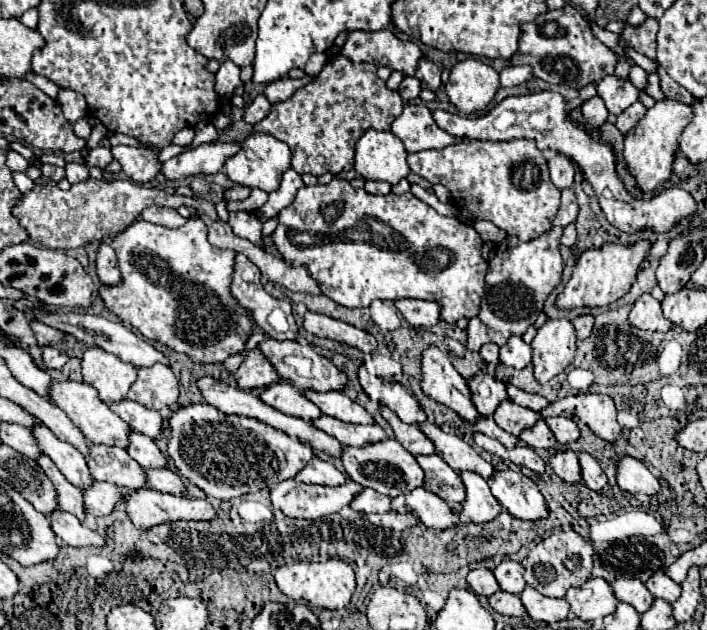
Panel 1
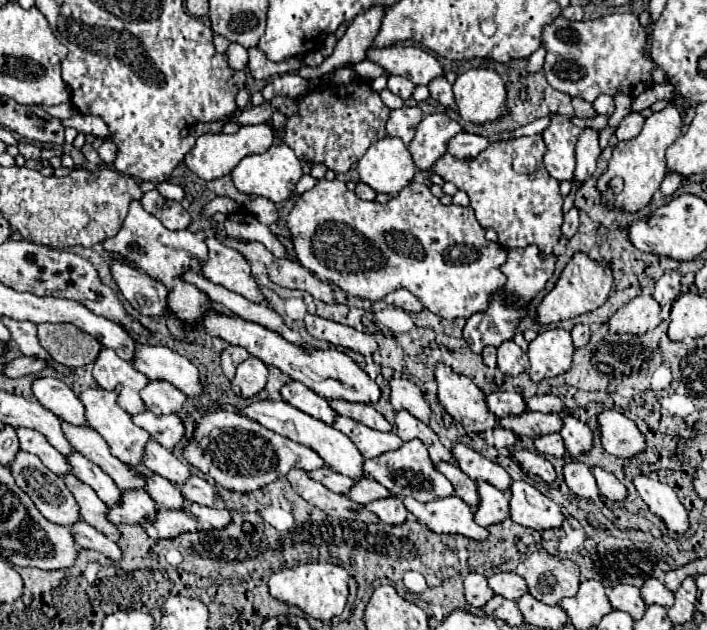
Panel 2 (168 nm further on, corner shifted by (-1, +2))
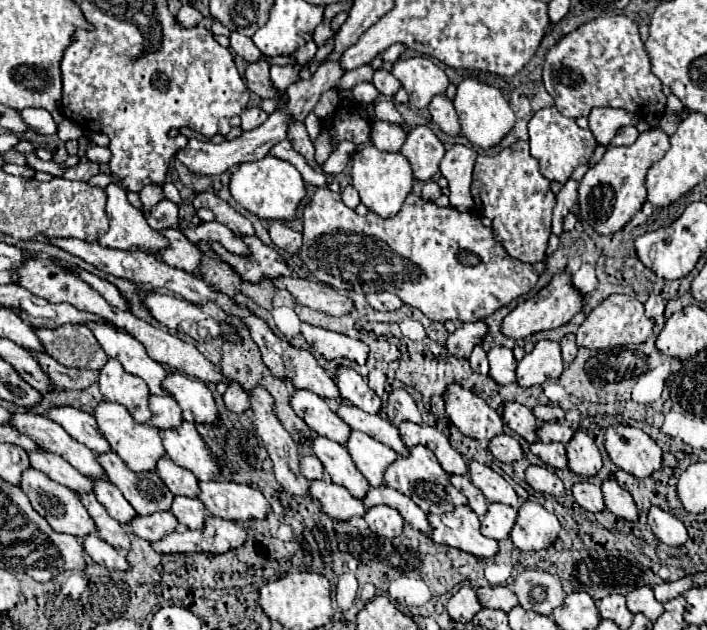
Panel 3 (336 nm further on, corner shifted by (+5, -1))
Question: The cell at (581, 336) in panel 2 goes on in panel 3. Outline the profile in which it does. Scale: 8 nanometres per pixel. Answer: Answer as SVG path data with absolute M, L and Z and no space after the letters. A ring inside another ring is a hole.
M568 333L562 341L560 341L560 347L562 347L562 359L564 363L572 363L576 353L578 353L578 347L576 347L576 339L574 339L574 333Z

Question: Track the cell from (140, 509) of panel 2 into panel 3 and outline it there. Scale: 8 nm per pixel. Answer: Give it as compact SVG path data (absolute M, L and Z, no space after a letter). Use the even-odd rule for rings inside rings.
M158 511L154 515L148 515L148 517L136 517L130 521L130 531L150 543L154 541L160 541L162 537L170 535L172 531L176 531L176 525L178 525L178 519L168 513L168 511Z

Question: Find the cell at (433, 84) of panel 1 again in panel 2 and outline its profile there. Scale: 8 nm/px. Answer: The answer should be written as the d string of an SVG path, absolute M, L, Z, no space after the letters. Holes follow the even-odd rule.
M444 76L434 78L434 80L428 84L428 88L430 88L430 96L432 96L434 100L438 100L440 104L450 106L450 104L454 102L454 96L452 96L452 86L450 86L450 82L448 82Z

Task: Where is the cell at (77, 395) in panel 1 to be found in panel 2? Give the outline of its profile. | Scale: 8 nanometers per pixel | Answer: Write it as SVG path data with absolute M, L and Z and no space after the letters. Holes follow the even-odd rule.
M88 388L82 394L78 394L80 402L86 408L86 422L90 428L94 428L110 446L110 452L122 460L124 464L136 464L140 462L144 444L150 440L148 432L140 426L136 426L130 418L128 412L124 412L118 404L116 404L116 392L108 392L104 388Z

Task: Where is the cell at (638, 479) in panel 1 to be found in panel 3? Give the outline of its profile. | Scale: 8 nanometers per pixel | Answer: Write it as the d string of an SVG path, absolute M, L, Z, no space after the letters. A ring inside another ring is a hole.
M650 507L648 525L652 527L654 535L670 547L684 547L684 543L688 541L688 531L686 531L684 523L678 517L674 517L658 507Z

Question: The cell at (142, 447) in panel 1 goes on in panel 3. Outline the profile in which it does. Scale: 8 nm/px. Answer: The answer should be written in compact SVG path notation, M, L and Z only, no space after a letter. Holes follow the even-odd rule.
M162 457L158 461L158 475L162 481L168 485L168 489L174 495L184 495L184 497L198 497L198 479L192 471L178 467L170 457Z

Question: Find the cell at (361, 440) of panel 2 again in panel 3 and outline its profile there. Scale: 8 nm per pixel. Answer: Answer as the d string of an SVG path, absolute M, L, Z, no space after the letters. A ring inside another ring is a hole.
M352 431L346 447L354 457L354 465L368 479L368 483L372 487L384 485L384 471L398 459L398 455L390 447L378 443L376 439L370 439L366 433L360 431Z

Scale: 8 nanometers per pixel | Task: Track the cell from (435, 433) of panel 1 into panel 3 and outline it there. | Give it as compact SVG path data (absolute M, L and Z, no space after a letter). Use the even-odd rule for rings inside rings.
M472 461L470 463L470 479L478 489L482 489L484 497L490 503L504 503L504 505L510 505L514 509L520 507L516 491L504 481L502 475L498 475L490 467L480 465L478 461Z

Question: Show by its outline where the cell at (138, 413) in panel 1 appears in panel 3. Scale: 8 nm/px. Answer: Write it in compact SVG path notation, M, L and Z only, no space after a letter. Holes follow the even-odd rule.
M182 421L178 429L160 431L166 455L180 467L190 469L198 481L216 481L220 477L220 467L206 447L204 439L196 427L188 421Z

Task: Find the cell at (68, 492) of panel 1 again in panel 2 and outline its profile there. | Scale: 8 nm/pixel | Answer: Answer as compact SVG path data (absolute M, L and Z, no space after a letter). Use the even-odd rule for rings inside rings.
M62 474L68 490L72 492L72 496L76 498L78 502L78 508L80 508L80 520L84 520L86 524L94 526L96 530L100 530L102 534L110 536L112 540L118 540L118 530L112 522L106 520L106 504L96 496L96 492L86 486L84 482L80 482L76 476L72 474Z

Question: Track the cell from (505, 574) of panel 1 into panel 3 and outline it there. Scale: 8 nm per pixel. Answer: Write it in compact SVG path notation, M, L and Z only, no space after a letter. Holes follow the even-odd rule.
M504 585L480 587L480 589L476 589L476 595L478 595L478 601L482 607L502 609L504 613L508 613L510 609L514 609L518 605L518 597Z

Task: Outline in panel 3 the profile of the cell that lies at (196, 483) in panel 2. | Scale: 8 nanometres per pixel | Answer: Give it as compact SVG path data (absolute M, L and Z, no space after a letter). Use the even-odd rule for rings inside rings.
M232 481L200 483L198 499L206 505L210 515L238 523L264 519L270 511L270 503L258 489Z

